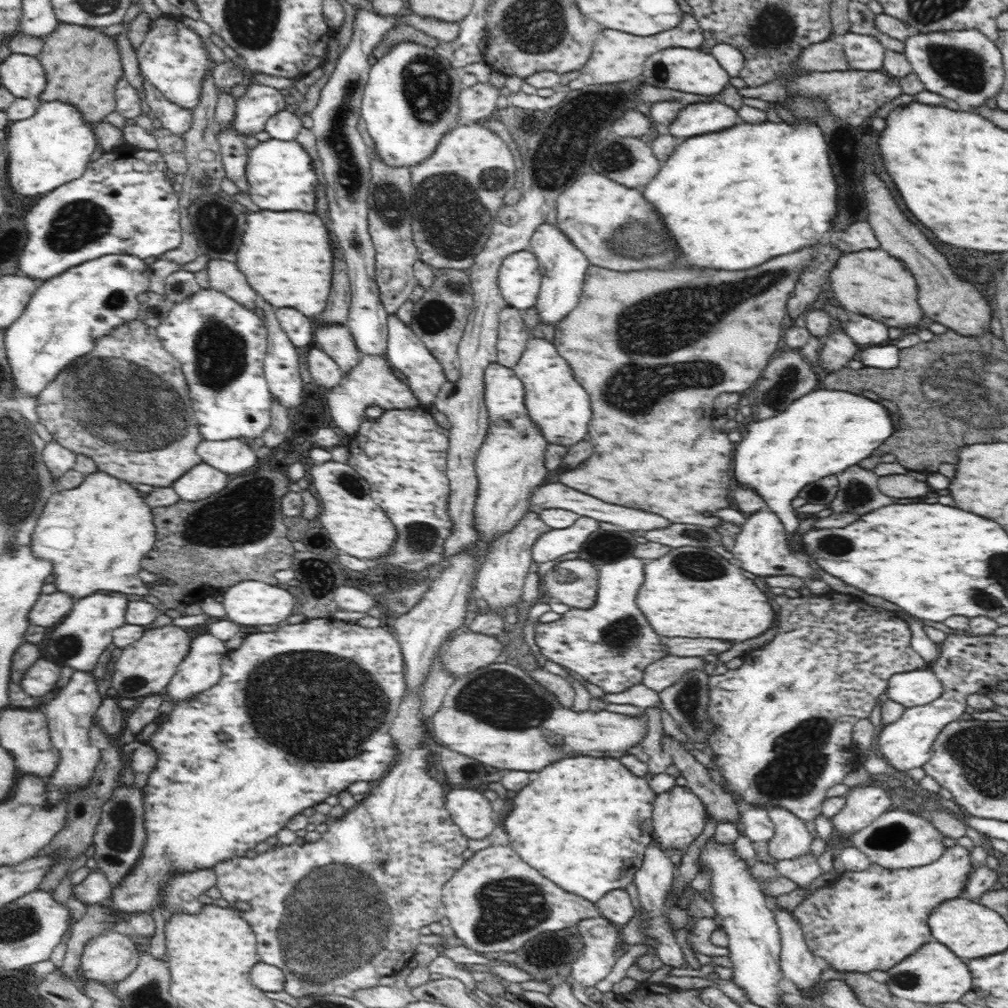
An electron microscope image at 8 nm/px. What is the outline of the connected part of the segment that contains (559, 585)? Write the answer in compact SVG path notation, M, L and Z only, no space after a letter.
M579 557L558 561L544 577L547 593L558 601L578 610L589 609L598 592L598 570Z

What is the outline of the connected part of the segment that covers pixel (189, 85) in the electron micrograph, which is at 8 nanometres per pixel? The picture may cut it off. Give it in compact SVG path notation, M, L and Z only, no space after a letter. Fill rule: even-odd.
M162 16L152 21L136 53L140 72L148 86L156 87L166 99L182 108L193 110L197 106L202 92L201 82L214 66L200 36L182 22Z

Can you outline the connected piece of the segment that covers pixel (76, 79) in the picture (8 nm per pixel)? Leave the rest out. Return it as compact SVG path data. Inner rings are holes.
M60 23L45 36L43 49L37 54L46 73L46 86L36 101L66 101L81 112L85 122L97 124L104 121L106 116L116 111L115 88L123 74L114 40L116 37L108 37L102 30Z

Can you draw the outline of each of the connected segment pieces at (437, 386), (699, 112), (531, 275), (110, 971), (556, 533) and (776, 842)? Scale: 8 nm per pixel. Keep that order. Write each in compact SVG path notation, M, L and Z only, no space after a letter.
M397 313L389 315L387 318L388 325L388 340L386 348L386 357L390 362L390 366L398 369L408 379L408 386L414 397L424 405L424 407L432 407L434 400L438 396L438 392L443 388L448 381L442 365L426 348L426 345L418 338L418 335L405 325L402 320L398 318Z
M722 100L698 102L685 105L682 112L668 125L670 132L666 134L686 139L710 132L720 132L742 122L738 111Z
M530 250L513 252L502 261L497 283L510 307L526 310L535 306L544 278L540 266Z
M108 931L84 946L80 956L80 973L88 981L119 983L138 968L139 952L126 935Z
M579 516L572 526L553 529L538 538L531 550L532 560L538 563L550 562L564 554L579 552L582 544L588 540L588 536L596 530L600 530L598 520L588 516Z
M768 806L766 811L768 811L768 816L772 819L772 823L774 823L774 837L770 841L767 841L770 857L776 860L789 860L811 854L813 837L806 829L806 825L804 825L805 821L794 816L792 812L785 808Z

